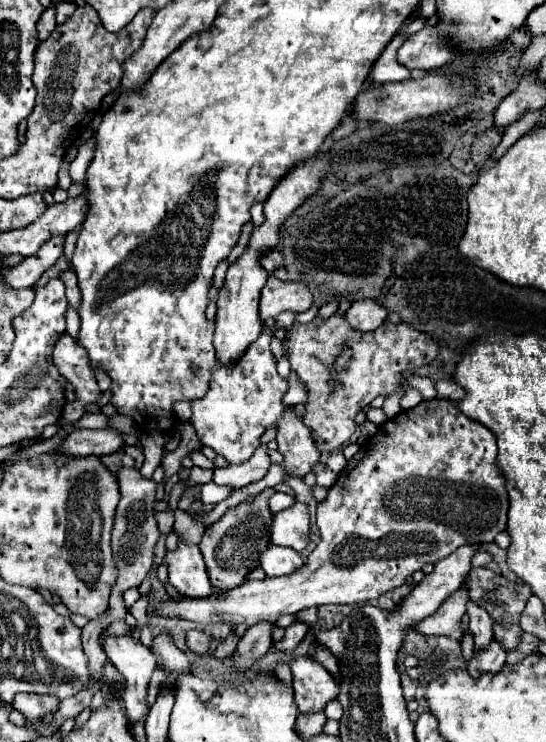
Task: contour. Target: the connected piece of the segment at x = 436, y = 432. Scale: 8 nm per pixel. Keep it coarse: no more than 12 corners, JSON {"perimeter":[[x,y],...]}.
{"perimeter":[[456,402],[378,426],[300,570],[156,606],[198,624],[364,604],[506,530]]}

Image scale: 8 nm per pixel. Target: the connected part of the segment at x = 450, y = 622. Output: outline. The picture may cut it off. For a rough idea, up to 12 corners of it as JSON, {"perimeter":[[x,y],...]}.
{"perimeter":[[464,582],[432,616],[418,622],[422,634],[462,640],[470,594]]}

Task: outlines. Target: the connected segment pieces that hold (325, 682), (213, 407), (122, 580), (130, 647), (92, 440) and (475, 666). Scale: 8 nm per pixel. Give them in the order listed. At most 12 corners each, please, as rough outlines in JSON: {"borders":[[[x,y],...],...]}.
{"borders":[[[312,656],[290,662],[294,702],[316,712],[338,696],[332,674]],[[270,334],[190,402],[204,446],[246,462],[282,414]],[[120,468],[112,552],[118,580],[108,620],[126,616],[122,592],[148,576],[160,538],[156,482]],[[108,636],[104,652],[124,676],[130,722],[144,722],[156,660],[128,636]],[[114,428],[74,430],[60,452],[106,456],[124,446]],[[496,638],[488,648],[474,650],[468,672],[500,670],[506,650]]]}

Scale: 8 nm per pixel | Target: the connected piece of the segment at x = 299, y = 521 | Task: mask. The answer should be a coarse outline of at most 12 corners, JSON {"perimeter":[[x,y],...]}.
{"perimeter":[[306,504],[274,514],[272,544],[302,552],[308,544]]}

